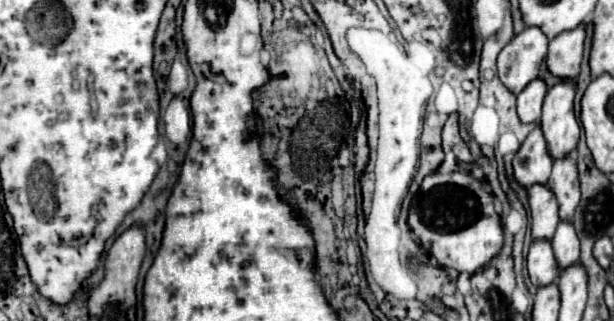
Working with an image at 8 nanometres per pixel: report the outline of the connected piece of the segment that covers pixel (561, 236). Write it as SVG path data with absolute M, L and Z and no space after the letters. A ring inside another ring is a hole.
M562 220L556 228L556 234L552 236L554 254L558 256L560 270L566 268L566 264L574 264L580 258L580 240L574 230L572 220Z

